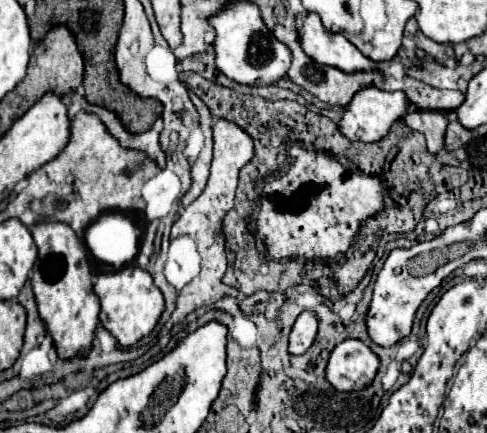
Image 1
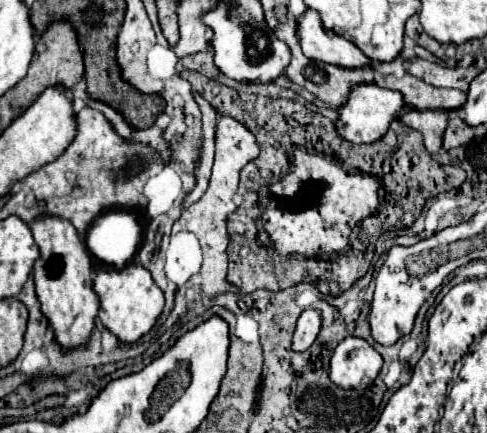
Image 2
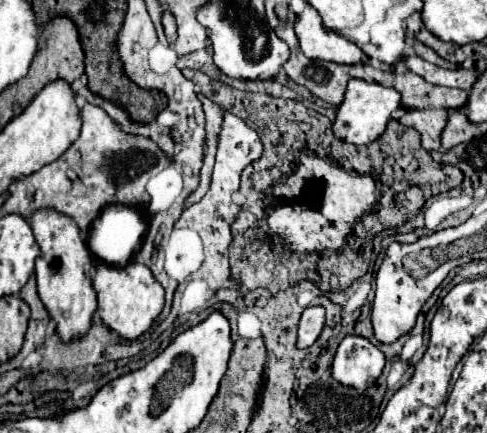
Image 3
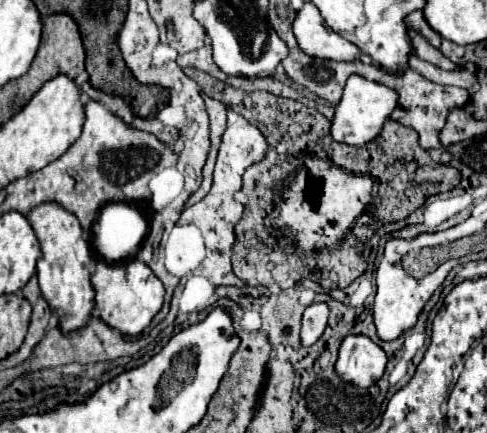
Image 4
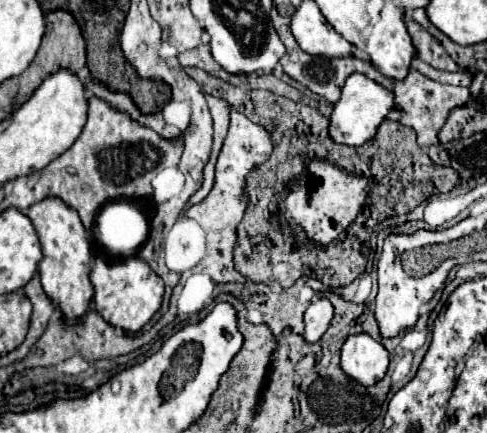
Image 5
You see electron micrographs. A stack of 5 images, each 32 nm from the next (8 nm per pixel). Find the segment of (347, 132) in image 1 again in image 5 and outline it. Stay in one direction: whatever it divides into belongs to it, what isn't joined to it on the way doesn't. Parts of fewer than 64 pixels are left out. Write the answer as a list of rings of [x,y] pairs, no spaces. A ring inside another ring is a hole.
[[[352,74],[342,88],[342,98],[334,106],[334,112],[330,118],[330,136],[334,142],[340,142],[340,144],[362,146],[364,142],[376,136],[378,126],[386,120],[392,108],[394,108],[394,92],[386,90],[374,80],[368,80],[362,74]]]

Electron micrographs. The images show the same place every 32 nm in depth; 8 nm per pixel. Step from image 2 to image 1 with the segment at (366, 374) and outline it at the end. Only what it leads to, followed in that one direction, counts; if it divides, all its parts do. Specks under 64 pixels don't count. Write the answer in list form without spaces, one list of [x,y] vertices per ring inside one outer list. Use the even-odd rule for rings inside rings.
[[[350,338],[330,352],[326,380],[338,392],[362,390],[372,384],[378,366],[378,356],[364,342]]]

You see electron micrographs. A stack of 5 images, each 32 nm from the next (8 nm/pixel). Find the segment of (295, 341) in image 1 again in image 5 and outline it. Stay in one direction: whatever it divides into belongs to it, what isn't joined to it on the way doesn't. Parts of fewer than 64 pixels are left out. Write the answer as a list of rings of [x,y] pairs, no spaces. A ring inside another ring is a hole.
[[[314,298],[306,308],[306,316],[304,316],[304,340],[308,344],[320,340],[330,320],[332,320],[332,304],[324,298]]]

